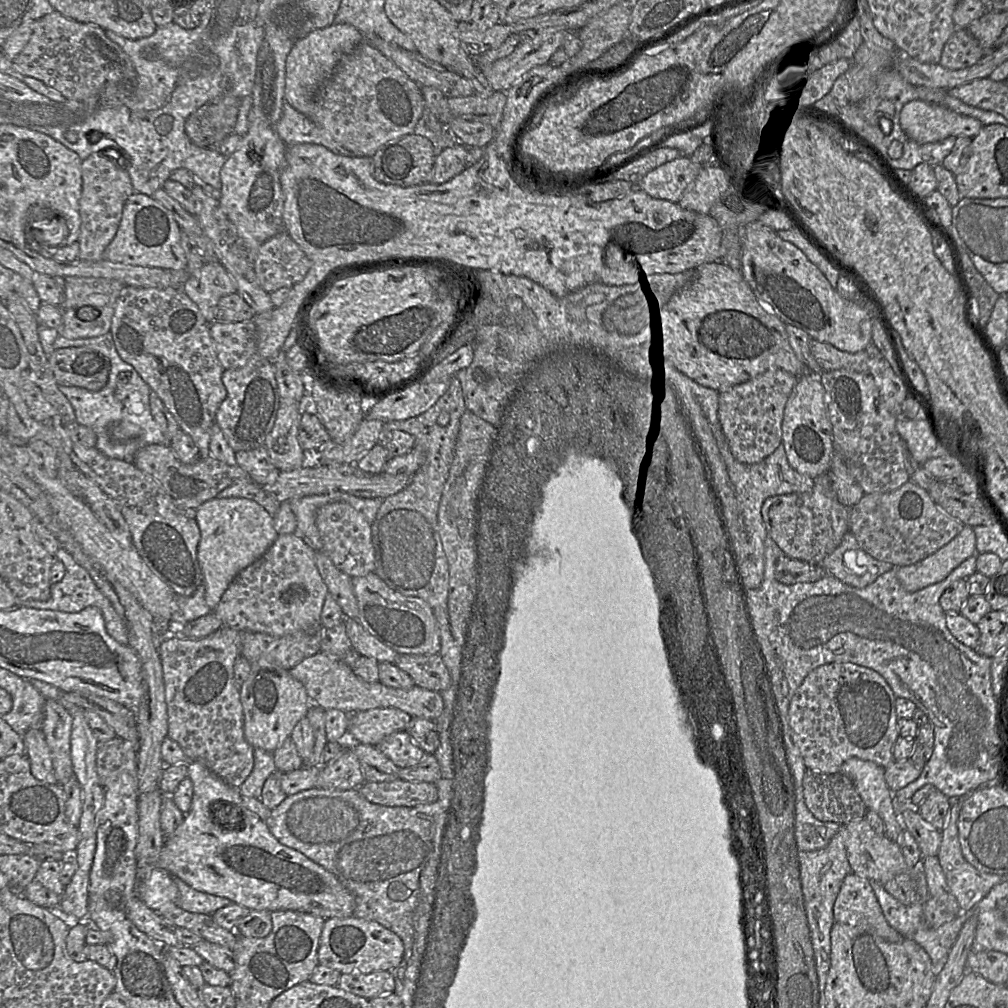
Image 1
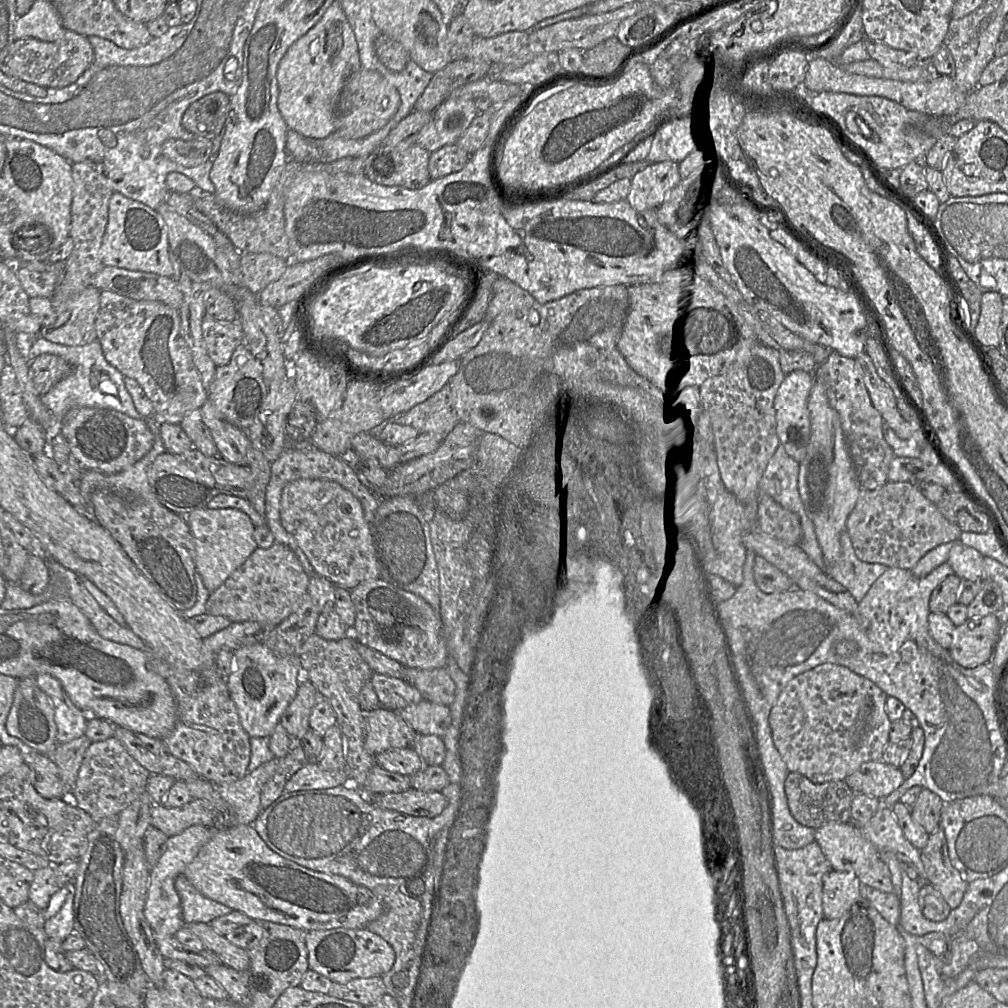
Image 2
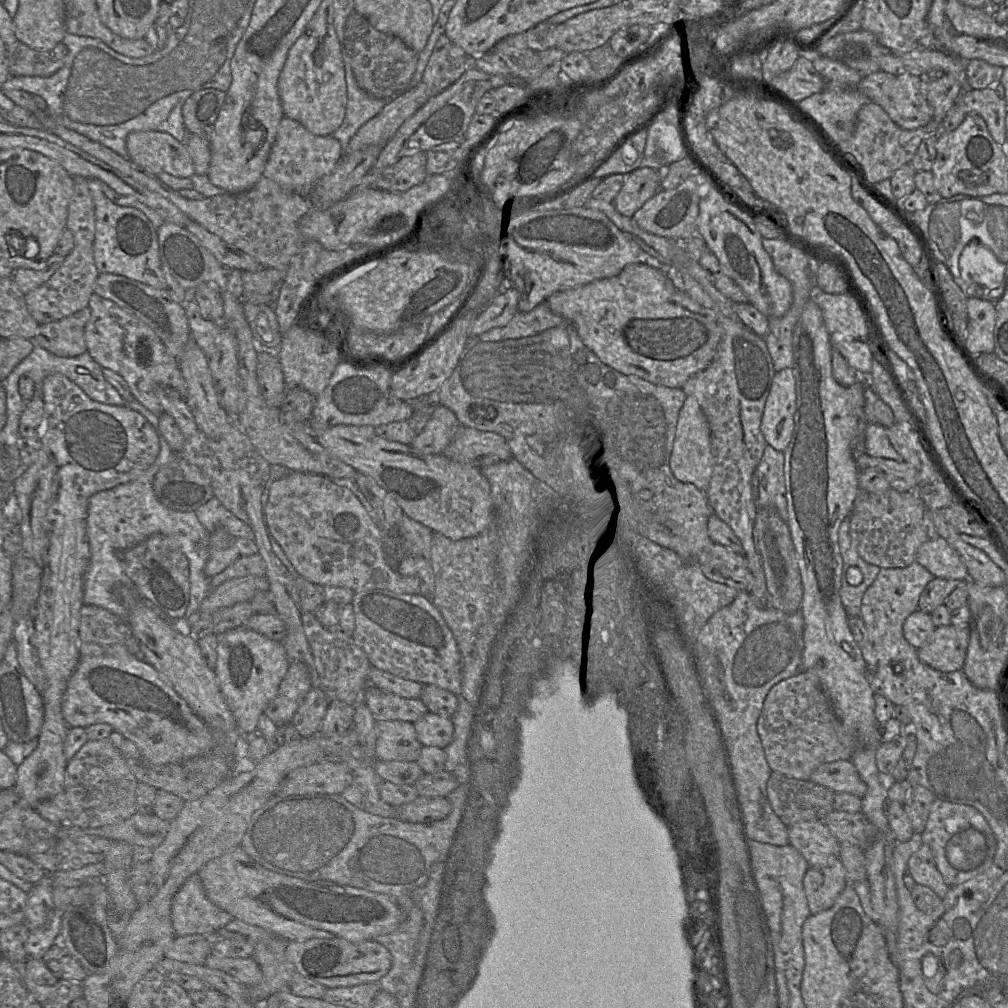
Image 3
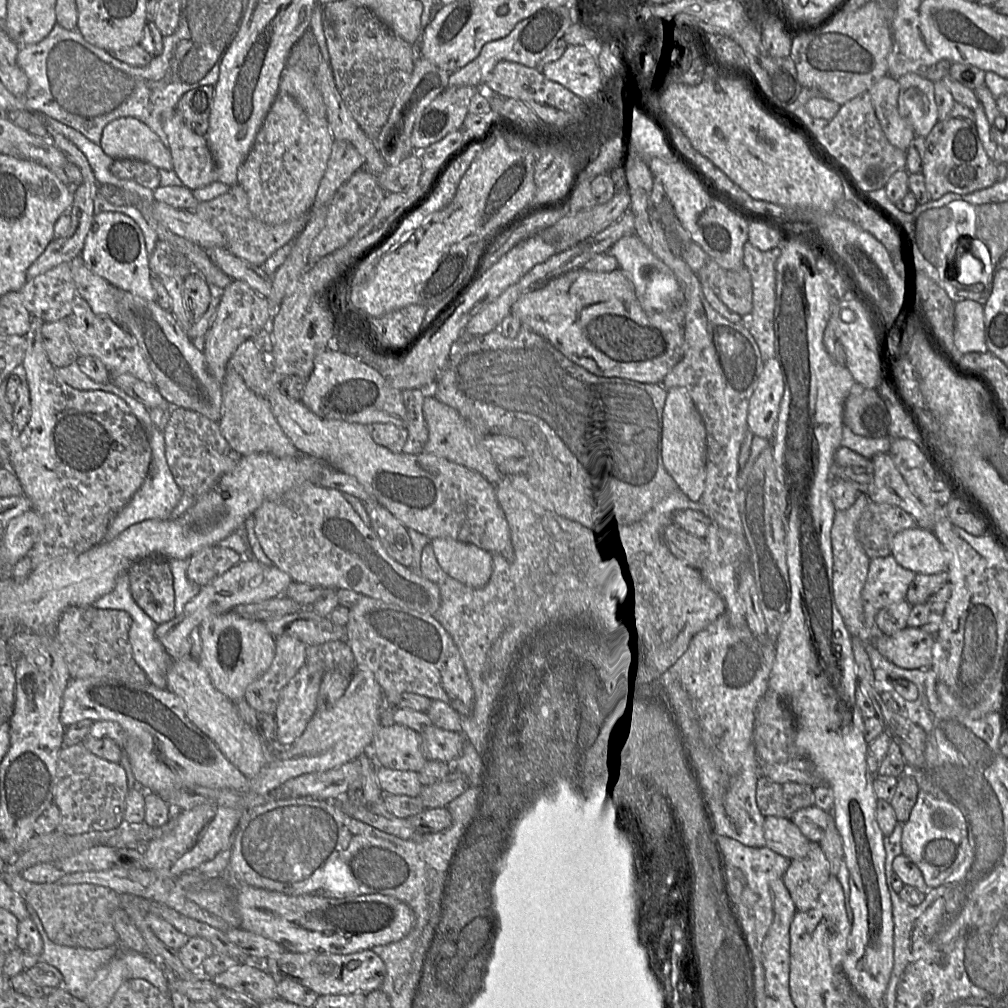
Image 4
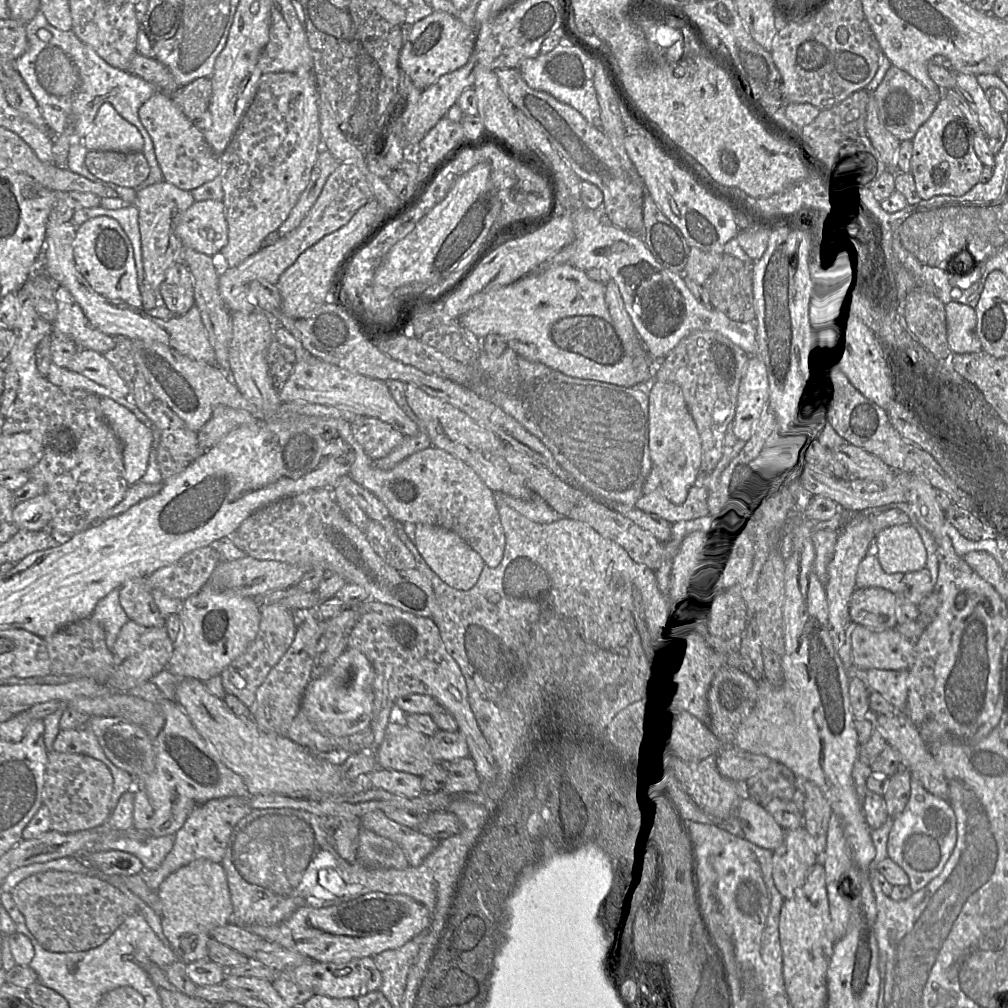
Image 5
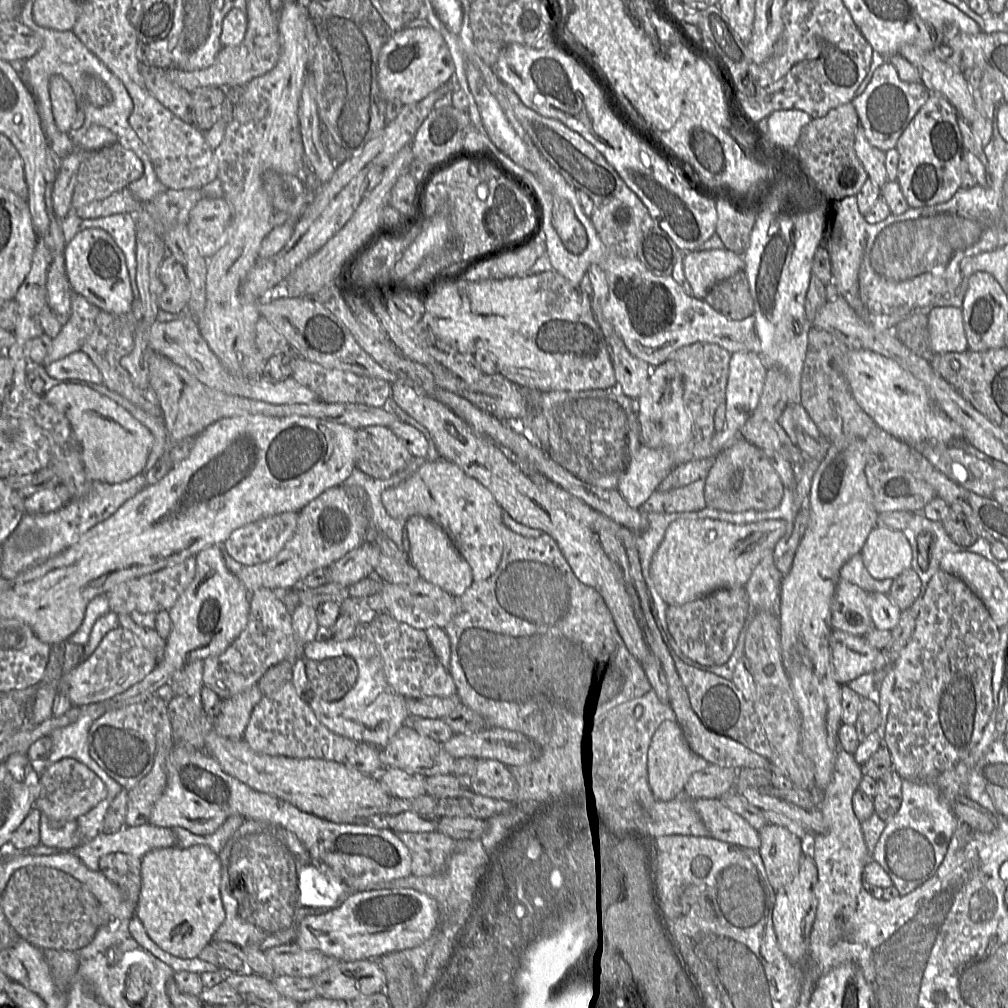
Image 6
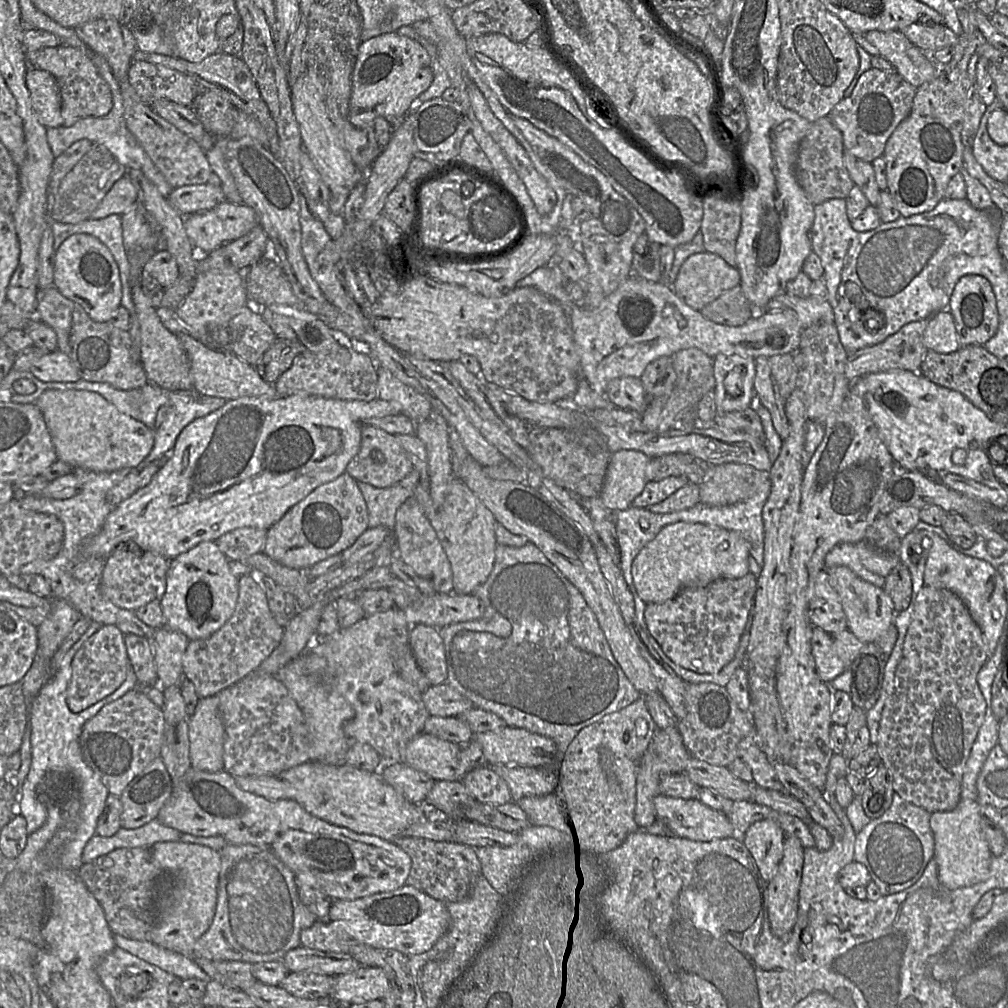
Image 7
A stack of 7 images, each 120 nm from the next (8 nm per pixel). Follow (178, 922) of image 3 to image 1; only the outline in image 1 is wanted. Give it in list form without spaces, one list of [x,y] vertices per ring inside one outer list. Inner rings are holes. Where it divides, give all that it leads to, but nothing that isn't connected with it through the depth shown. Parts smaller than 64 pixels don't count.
[[[175,875],[172,878],[178,889],[178,905],[187,912],[213,915],[231,903],[227,898],[195,890]]]

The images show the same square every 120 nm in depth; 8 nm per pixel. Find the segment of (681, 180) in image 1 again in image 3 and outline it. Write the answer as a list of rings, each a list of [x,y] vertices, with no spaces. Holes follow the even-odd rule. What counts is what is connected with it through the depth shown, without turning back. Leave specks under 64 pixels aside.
[[[639,167],[625,175],[625,183],[612,202],[618,213],[633,215],[660,189],[661,174],[649,167]]]

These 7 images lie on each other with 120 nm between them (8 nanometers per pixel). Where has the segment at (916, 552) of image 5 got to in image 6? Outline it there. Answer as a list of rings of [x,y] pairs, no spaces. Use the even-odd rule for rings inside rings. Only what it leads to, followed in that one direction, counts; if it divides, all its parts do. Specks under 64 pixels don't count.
[[[875,527],[860,554],[869,574],[878,580],[894,579],[911,569],[912,549],[903,531]]]

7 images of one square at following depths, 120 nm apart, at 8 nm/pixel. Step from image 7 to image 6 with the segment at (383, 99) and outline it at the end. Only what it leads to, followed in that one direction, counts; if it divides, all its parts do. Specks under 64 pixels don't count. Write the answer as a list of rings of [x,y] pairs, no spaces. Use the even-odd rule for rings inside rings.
[[[430,26],[395,31],[379,52],[377,77],[387,101],[397,99],[403,105],[418,102],[453,77],[454,64],[440,32]]]

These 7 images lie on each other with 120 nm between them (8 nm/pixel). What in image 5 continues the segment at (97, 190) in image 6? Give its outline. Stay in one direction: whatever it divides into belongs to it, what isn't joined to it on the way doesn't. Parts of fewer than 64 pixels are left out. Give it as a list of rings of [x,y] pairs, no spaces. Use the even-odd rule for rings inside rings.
[[[89,151],[85,157],[88,171],[97,179],[125,188],[137,188],[150,169],[141,152]]]

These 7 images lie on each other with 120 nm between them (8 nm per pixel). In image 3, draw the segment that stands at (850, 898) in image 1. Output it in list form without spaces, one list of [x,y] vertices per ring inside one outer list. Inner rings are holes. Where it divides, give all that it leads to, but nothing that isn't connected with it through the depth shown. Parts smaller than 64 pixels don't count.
[[[840,859],[830,866],[810,866],[804,875],[803,887],[811,914],[831,908],[847,885],[846,871]]]

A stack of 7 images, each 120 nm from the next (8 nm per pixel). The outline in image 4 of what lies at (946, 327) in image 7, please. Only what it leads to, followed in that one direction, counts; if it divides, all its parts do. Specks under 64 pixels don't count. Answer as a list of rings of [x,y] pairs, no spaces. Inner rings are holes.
[[[963,300],[955,303],[954,344],[962,353],[985,353],[984,306]]]

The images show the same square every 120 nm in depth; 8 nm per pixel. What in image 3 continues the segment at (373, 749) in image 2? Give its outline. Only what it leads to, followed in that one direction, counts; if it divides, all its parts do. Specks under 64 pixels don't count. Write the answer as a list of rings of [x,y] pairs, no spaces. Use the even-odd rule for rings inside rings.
[[[398,720],[376,721],[376,760],[417,761],[422,744],[413,723]]]

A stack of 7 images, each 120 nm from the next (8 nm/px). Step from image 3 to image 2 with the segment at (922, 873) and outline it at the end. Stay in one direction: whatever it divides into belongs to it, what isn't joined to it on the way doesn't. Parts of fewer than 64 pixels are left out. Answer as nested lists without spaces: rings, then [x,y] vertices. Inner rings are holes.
[[[939,828],[931,834],[927,845],[920,852],[926,882],[943,895],[952,909],[957,908],[969,883],[961,878],[950,861],[944,832]]]

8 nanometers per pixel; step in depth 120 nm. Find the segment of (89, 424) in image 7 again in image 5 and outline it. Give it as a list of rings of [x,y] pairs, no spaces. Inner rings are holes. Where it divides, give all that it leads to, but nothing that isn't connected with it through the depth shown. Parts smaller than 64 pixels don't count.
[[[100,397],[100,410],[122,445],[124,477],[128,485],[139,483],[145,474],[153,444],[151,430],[129,409]]]

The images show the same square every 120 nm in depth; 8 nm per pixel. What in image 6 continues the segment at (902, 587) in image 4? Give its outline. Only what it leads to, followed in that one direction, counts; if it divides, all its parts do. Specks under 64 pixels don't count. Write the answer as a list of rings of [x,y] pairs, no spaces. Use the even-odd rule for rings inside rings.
[[[861,554],[852,556],[840,569],[840,579],[843,579],[868,593],[888,594],[893,579],[878,580],[867,571]]]

